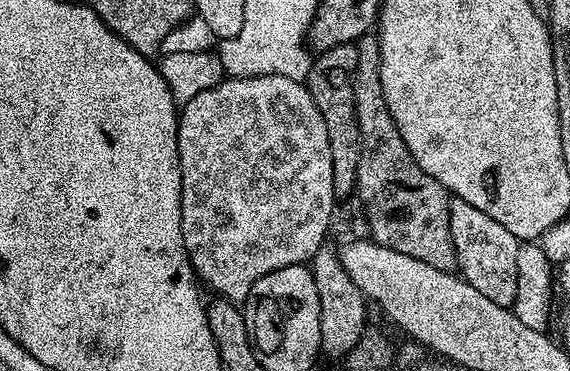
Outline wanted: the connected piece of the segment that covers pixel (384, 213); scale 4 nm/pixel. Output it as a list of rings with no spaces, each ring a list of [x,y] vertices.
[[[373,32],[364,34],[358,38],[357,42],[358,54],[356,55],[356,75],[354,76],[354,102],[356,103],[356,123],[360,127],[360,139],[362,140],[362,150],[360,151],[360,163],[358,164],[358,184],[356,186],[356,197],[366,204],[366,213],[364,220],[370,224],[369,236],[378,245],[384,247],[392,247],[392,251],[400,251],[400,255],[412,255],[412,259],[420,259],[424,263],[428,263],[437,269],[453,270],[458,264],[456,259],[456,251],[452,243],[452,231],[450,230],[450,199],[451,196],[440,183],[436,183],[436,179],[432,179],[432,175],[428,175],[428,171],[424,171],[420,167],[420,163],[416,163],[416,159],[412,159],[412,151],[408,151],[408,147],[404,143],[404,139],[400,139],[400,131],[396,127],[396,123],[392,119],[392,111],[388,111],[388,103],[384,103],[384,87],[380,87],[380,43],[377,36]]]

